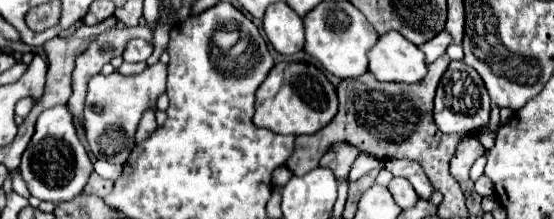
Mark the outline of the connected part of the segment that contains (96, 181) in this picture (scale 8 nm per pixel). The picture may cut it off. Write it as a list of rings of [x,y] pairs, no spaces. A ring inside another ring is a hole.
[[[92,172],[88,184],[84,186],[84,192],[86,192],[86,194],[96,194],[96,196],[106,198],[106,196],[112,192],[112,186],[114,186],[112,180],[104,180],[102,176],[98,176],[96,172]]]

